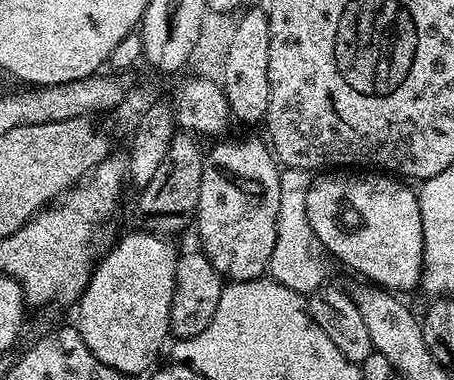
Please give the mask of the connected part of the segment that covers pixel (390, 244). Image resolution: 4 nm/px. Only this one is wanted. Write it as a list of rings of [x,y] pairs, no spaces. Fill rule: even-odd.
[[[324,171],[311,178],[306,190],[306,215],[310,227],[314,231],[317,241],[325,250],[328,249],[344,265],[349,265],[356,273],[361,273],[361,278],[367,279],[371,284],[387,291],[401,291],[412,289],[421,284],[424,271],[424,236],[422,235],[422,215],[420,214],[420,198],[415,188],[405,183],[399,176],[389,175],[384,171]]]

